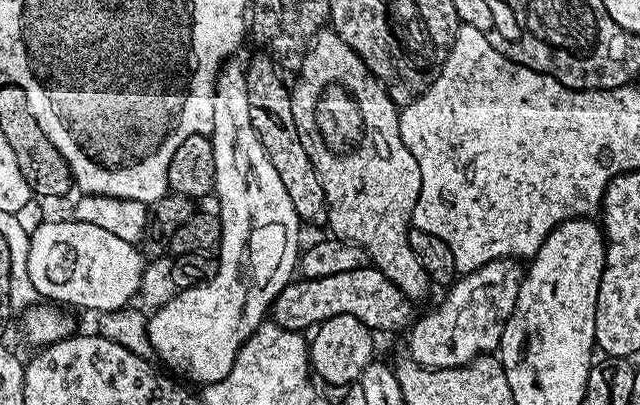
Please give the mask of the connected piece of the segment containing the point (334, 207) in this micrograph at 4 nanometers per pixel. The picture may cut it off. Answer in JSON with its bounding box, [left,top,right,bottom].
[301,30,431,302]

